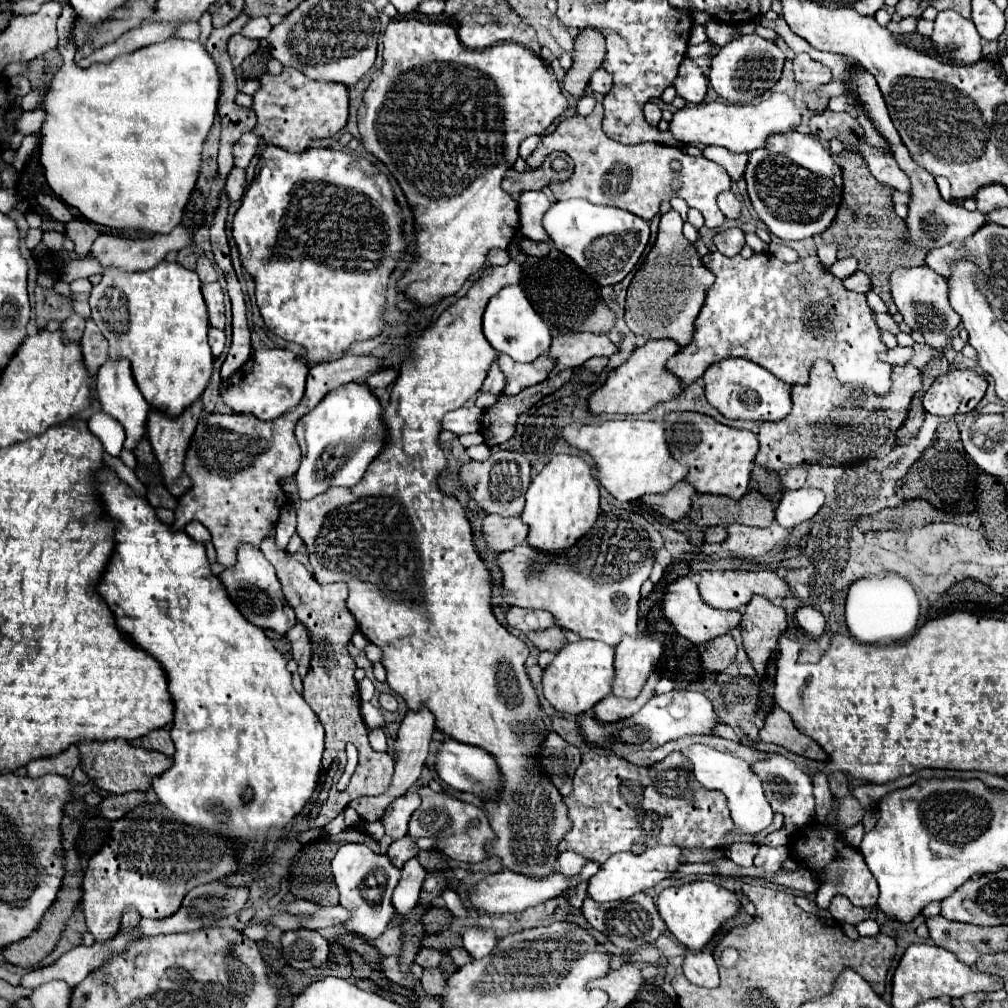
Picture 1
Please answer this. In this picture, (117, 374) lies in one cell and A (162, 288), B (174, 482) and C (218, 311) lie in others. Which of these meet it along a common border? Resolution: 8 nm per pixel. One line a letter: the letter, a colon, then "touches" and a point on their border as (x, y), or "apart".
A: touches (133, 378)
B: touches (146, 421)
C: apart

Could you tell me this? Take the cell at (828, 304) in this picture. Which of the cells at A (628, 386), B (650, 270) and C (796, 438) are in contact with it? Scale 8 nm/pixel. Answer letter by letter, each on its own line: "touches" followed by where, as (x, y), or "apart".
A: touches (671, 371)
B: touches (703, 303)
C: touches (844, 384)

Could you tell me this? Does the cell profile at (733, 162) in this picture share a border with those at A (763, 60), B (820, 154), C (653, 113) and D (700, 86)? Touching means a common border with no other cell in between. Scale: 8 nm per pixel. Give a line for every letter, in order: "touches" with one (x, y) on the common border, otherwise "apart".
A: apart
B: touches (746, 164)
C: apart
D: apart

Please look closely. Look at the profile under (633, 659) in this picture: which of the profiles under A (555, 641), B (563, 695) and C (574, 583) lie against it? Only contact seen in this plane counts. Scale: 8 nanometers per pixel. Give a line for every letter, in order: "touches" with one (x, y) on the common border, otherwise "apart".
A: apart
B: touches (614, 670)
C: touches (625, 635)

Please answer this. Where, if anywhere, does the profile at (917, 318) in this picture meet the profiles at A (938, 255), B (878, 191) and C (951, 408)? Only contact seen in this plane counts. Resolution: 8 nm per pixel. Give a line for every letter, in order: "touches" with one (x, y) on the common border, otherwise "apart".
A: touches (935, 270)
B: touches (889, 285)
C: apart

